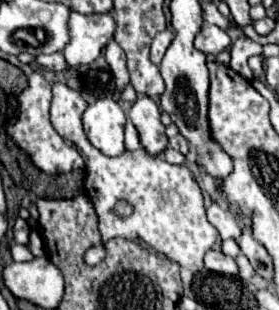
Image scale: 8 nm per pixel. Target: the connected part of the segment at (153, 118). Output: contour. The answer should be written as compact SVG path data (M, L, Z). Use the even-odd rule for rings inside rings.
M137 96L129 108L129 120L135 124L141 146L149 154L161 154L169 140L165 136L165 126L161 124L161 110L149 96Z

